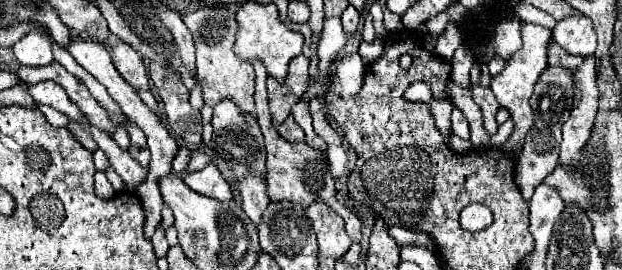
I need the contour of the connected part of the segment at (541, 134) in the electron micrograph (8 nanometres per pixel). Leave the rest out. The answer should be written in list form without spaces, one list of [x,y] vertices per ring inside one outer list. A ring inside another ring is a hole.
[[[545,67],[541,73],[535,91],[531,95],[531,107],[535,113],[535,123],[525,137],[525,145],[521,149],[517,167],[515,167],[515,183],[519,185],[523,199],[529,201],[533,189],[543,183],[547,175],[553,173],[559,161],[559,143],[561,143],[561,125],[570,117],[571,97],[574,96],[573,74],[562,67]]]

